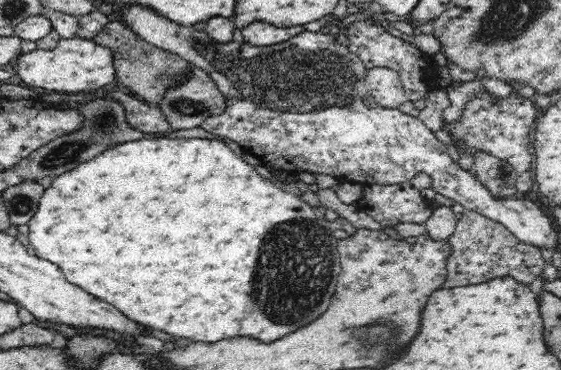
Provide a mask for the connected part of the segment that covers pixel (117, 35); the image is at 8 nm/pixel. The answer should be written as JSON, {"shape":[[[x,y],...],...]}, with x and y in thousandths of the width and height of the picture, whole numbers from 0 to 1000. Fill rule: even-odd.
{"shape":[[[212,57],[194,59],[164,108],[200,138],[212,224],[226,232],[235,257],[257,265],[257,276],[273,292],[283,295],[301,243],[326,232],[348,181],[323,151],[266,119]]]}

